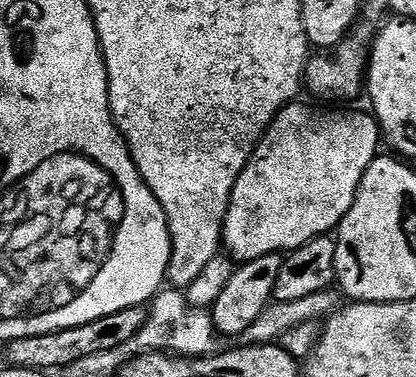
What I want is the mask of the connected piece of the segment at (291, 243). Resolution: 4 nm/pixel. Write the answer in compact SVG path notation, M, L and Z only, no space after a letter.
M292 102L275 115L266 132L253 150L241 178L233 186L229 208L223 223L222 247L232 260L246 262L265 254L286 254L305 246L314 236L334 233L349 214L365 170L380 155L381 133L379 123L370 111L326 112L326 107L310 108L307 104Z

